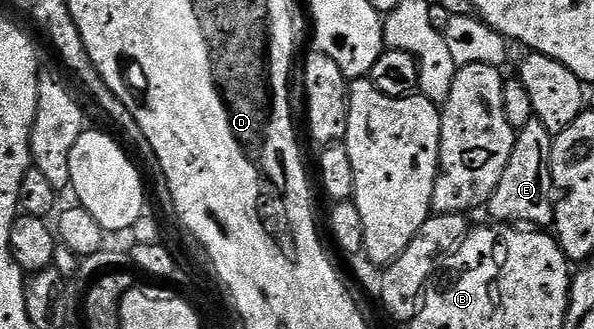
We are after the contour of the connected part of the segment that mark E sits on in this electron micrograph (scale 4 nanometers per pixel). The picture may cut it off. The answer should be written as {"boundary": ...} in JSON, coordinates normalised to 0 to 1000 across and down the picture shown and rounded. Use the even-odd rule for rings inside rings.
{"boundary":[[[892,368],[867,407],[864,468],[857,477],[850,523],[837,578],[820,614],[816,635],[837,678],[892,684],[907,696],[926,693],[934,666],[934,593],[929,556],[929,447],[931,407],[909,374]]]}

